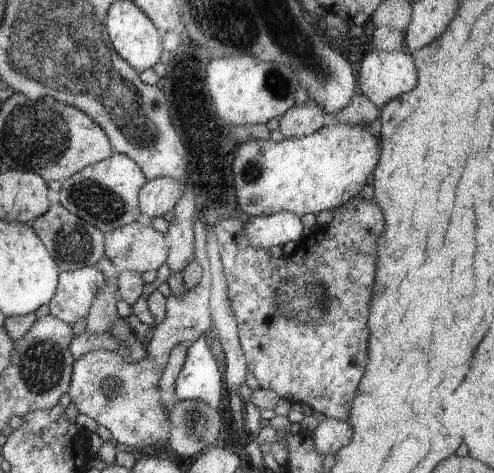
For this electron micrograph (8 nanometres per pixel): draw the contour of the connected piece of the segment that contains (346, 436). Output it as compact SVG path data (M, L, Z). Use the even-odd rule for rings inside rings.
M327 417L310 434L314 439L316 450L326 456L327 454L334 454L346 444L350 444L354 432L346 424L346 421Z

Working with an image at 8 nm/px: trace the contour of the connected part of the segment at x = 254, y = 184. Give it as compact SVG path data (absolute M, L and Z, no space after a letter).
M332 122L319 128L314 134L305 137L284 138L281 142L271 139L250 139L241 144L235 152L232 163L236 200L248 216L270 216L282 211L298 215L312 213L318 215L322 210L332 210L347 200L358 196L373 173L379 159L379 124L365 128L350 126L342 122Z

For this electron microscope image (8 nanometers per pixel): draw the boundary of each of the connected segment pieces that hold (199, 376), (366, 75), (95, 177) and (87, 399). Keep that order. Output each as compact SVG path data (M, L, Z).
M204 336L189 345L186 360L175 380L175 396L178 401L204 401L216 409L226 401L222 373Z
M373 51L360 62L357 88L370 102L383 107L416 86L412 55L402 51Z
M116 153L100 162L85 166L68 180L68 186L60 190L58 202L68 208L72 214L80 216L94 228L104 232L112 232L117 228L133 223L140 218L139 192L146 184L146 175L129 156Z
M98 349L89 351L73 364L71 383L68 389L71 402L80 413L96 420L98 425L105 426L111 432L113 442L120 448L142 450L148 446L166 446L173 428L170 418L161 405L161 390L159 380L162 370L147 356L144 360L132 363L121 357L117 351Z

